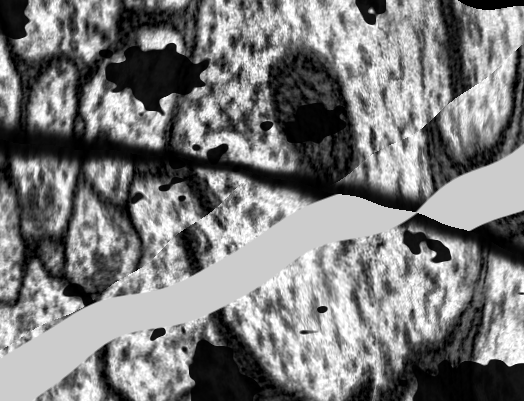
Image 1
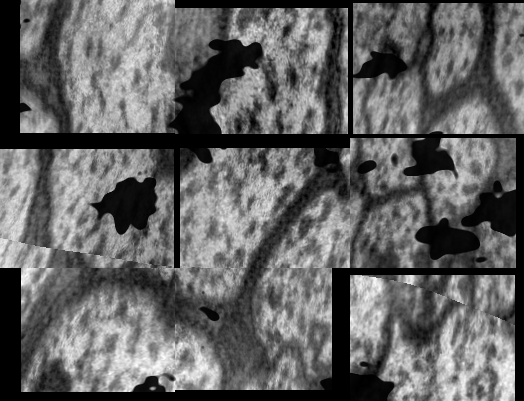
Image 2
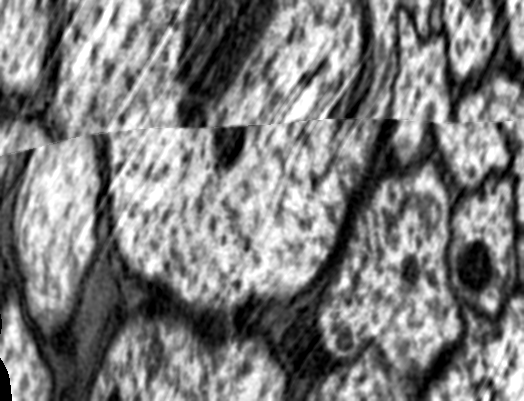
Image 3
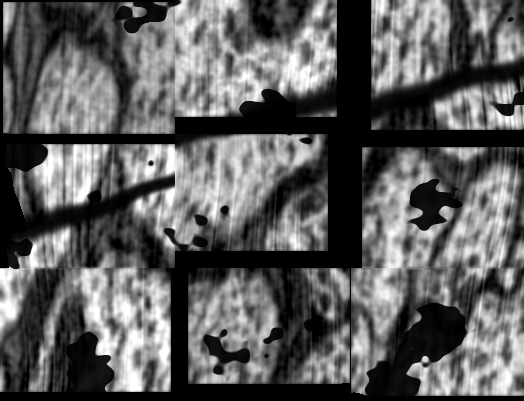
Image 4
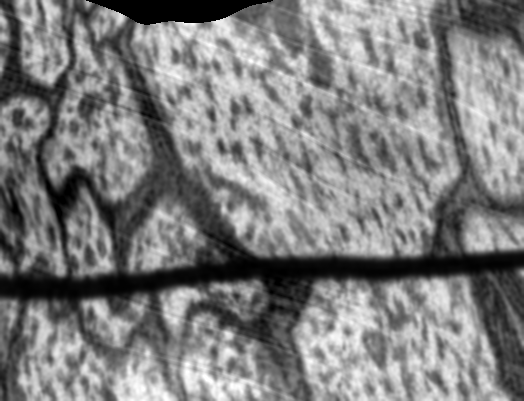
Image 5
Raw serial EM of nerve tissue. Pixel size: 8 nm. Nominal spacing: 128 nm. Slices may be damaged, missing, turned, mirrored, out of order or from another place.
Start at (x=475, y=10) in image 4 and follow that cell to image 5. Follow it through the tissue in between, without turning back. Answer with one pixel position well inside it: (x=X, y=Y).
(x=107, y=19)

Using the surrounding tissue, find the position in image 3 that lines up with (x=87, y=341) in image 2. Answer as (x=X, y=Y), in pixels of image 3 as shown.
(x=142, y=391)

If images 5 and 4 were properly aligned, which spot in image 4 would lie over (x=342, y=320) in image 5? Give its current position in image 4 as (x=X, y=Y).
(x=234, y=302)

